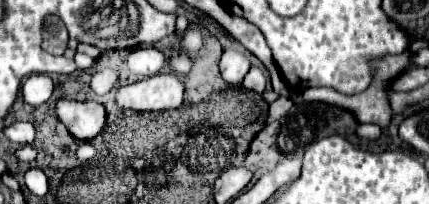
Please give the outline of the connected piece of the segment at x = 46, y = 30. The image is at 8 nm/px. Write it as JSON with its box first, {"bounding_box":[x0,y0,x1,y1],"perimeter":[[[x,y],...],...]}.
{"bounding_box":[42,16,68,56],"perimeter":[[[48,16],[44,22],[44,28],[42,28],[42,48],[48,54],[62,56],[66,46],[68,46],[68,32],[66,32],[64,22],[60,18]]]}

